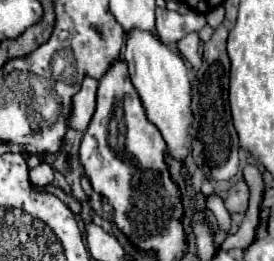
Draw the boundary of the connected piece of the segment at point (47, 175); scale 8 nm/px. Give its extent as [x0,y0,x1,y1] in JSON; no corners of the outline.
[30,162,54,186]

